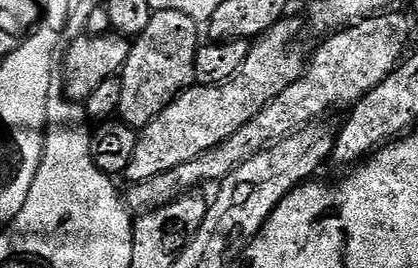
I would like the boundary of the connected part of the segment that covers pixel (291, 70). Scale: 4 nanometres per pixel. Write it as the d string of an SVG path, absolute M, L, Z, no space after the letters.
M292 18L276 22L271 29L263 33L252 43L249 58L245 66L224 84L212 88L192 86L174 100L153 122L146 124L139 132L137 150L133 150L133 159L129 161L125 176L131 184L157 178L157 174L173 170L185 162L193 162L201 154L213 150L225 138L237 134L249 118L257 118L281 90L293 86L303 77L305 56L295 49L295 39L299 36L299 24Z

